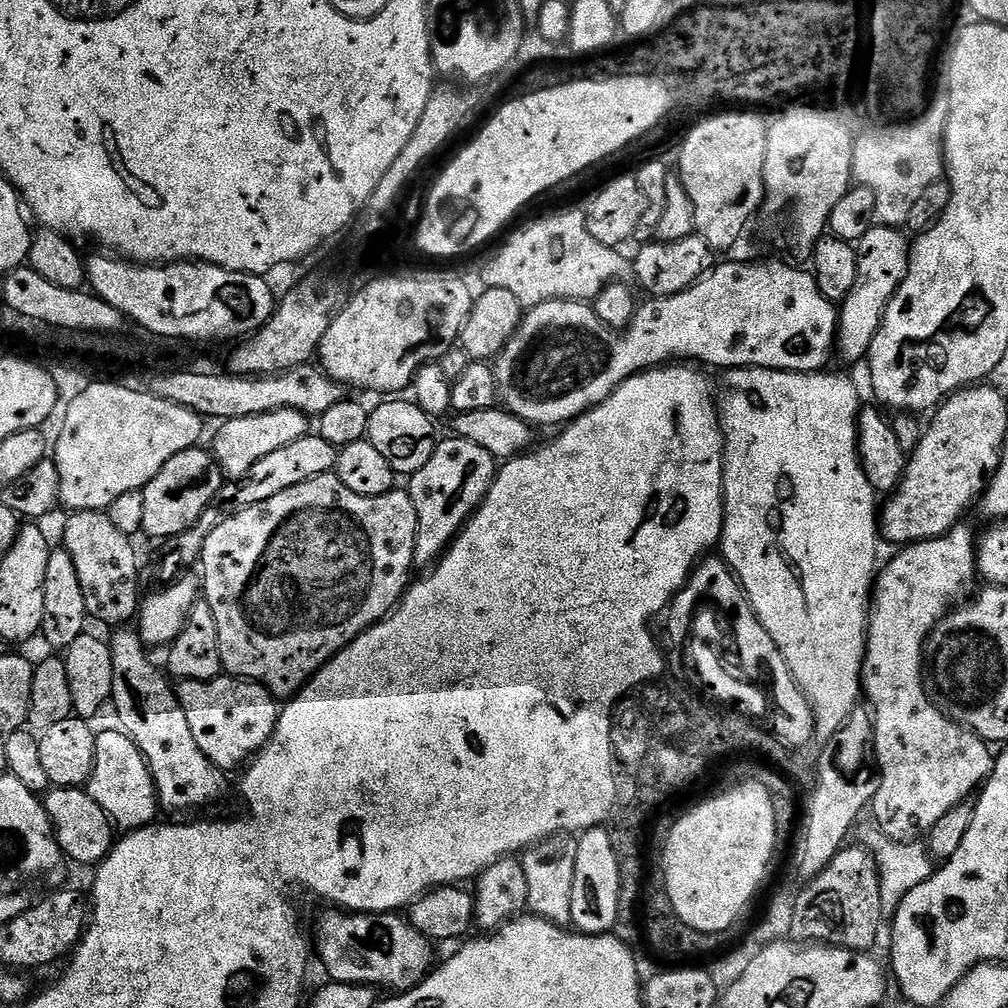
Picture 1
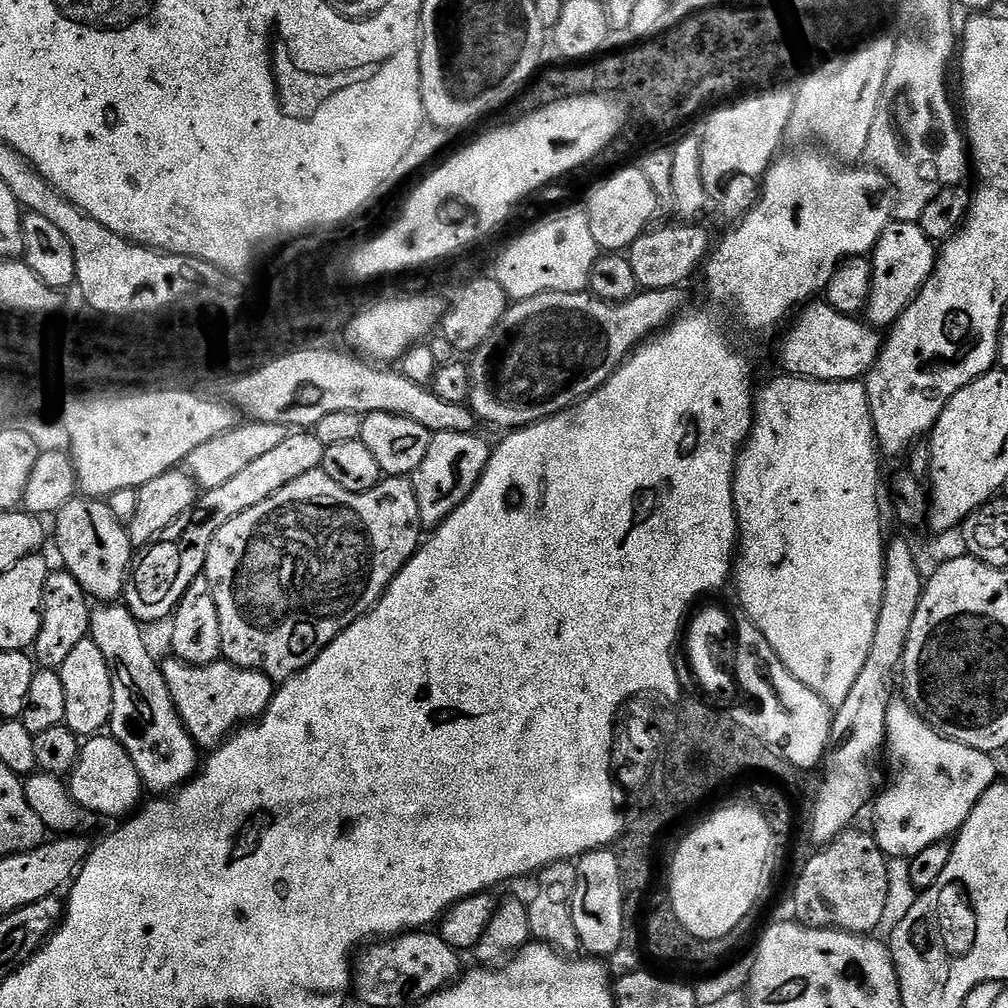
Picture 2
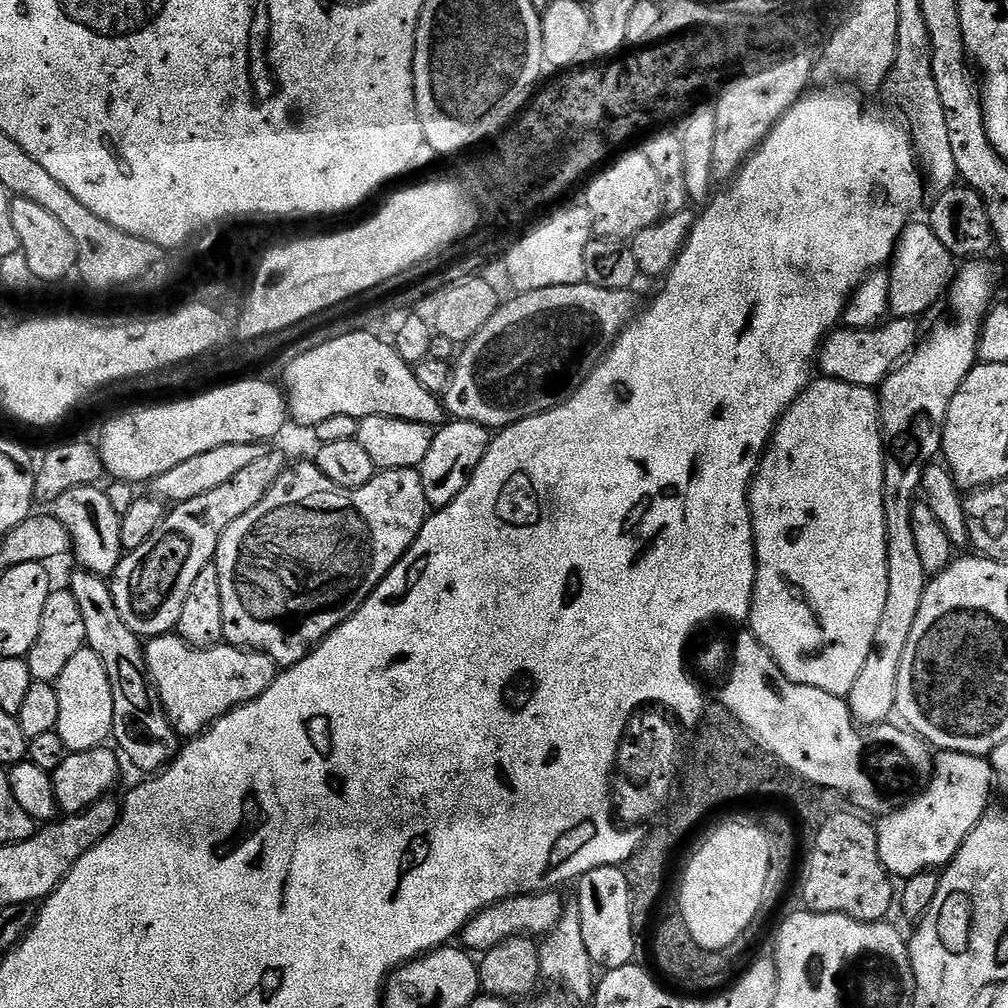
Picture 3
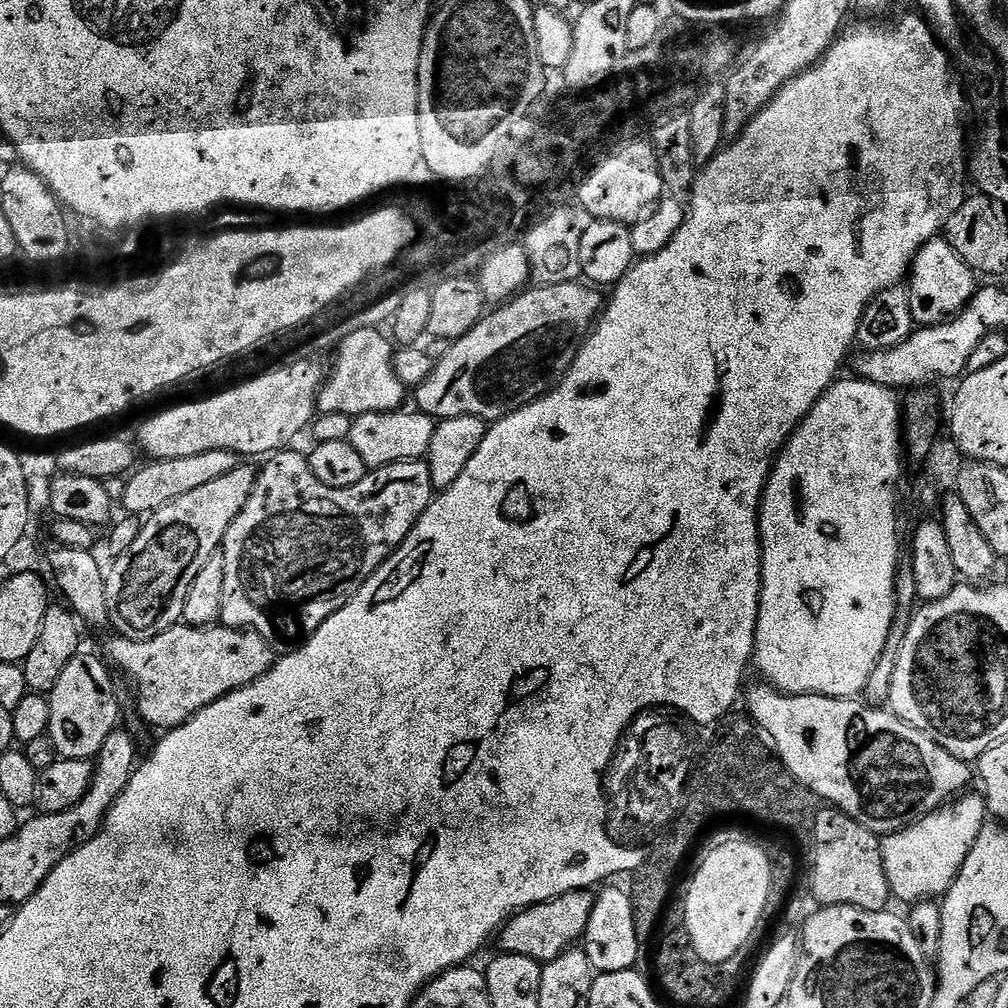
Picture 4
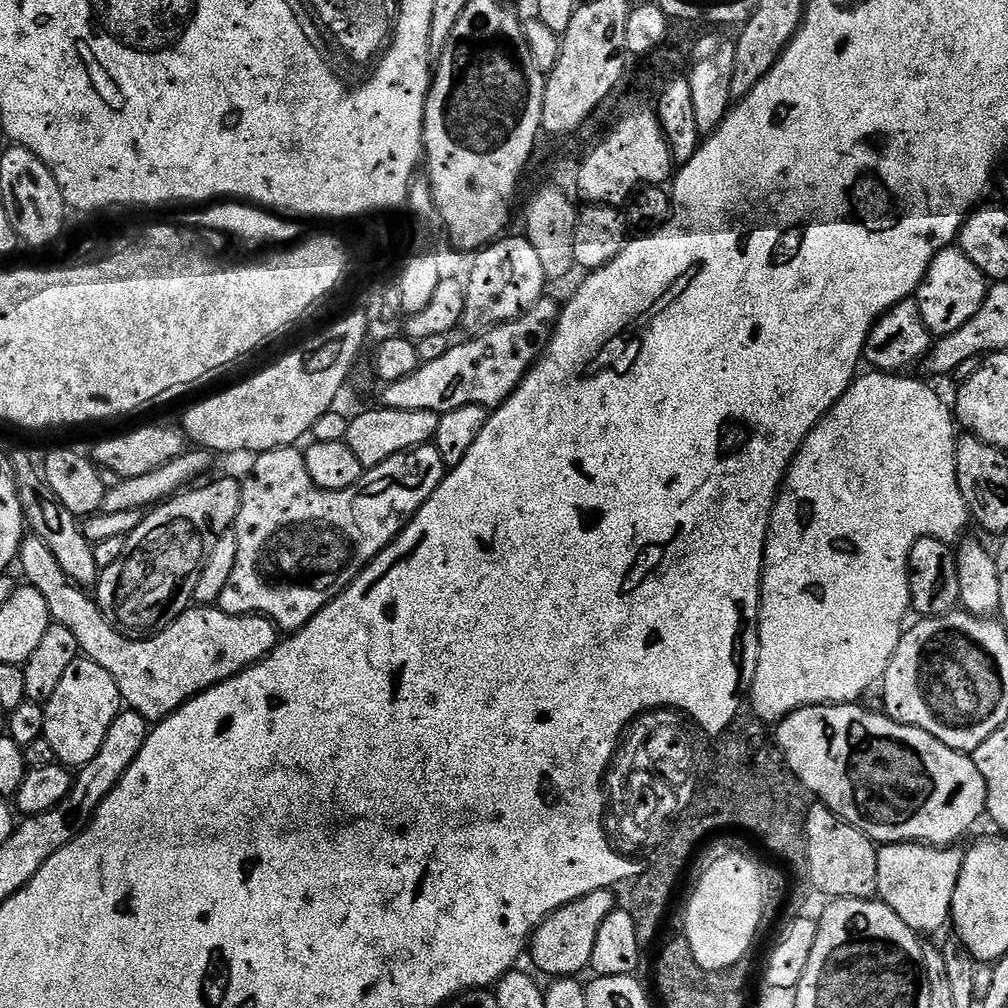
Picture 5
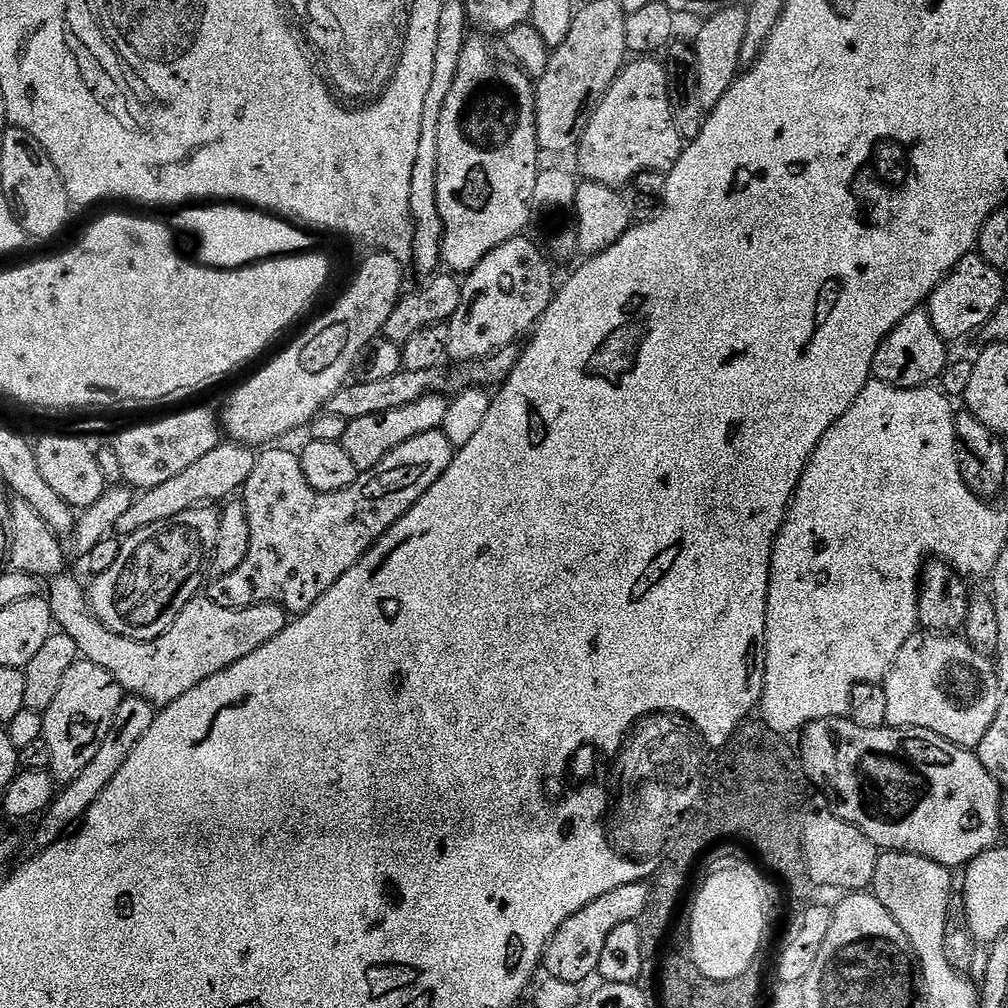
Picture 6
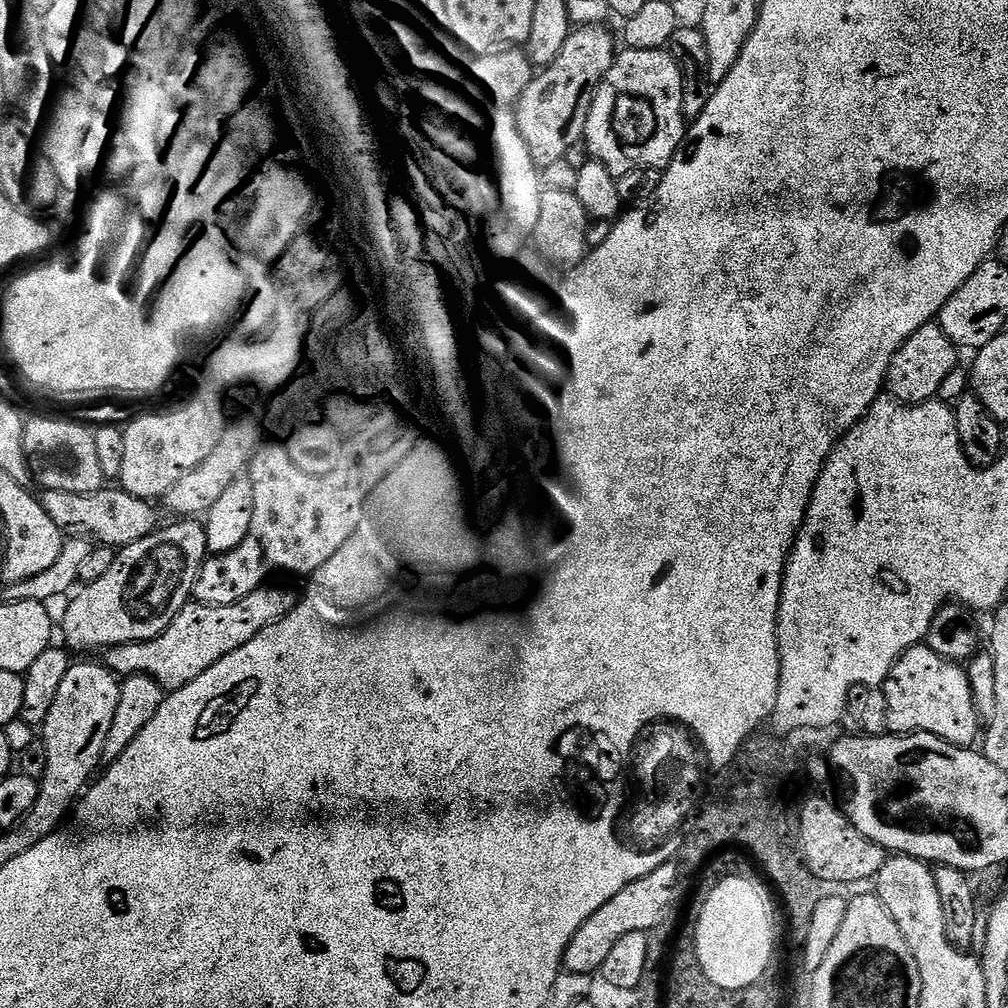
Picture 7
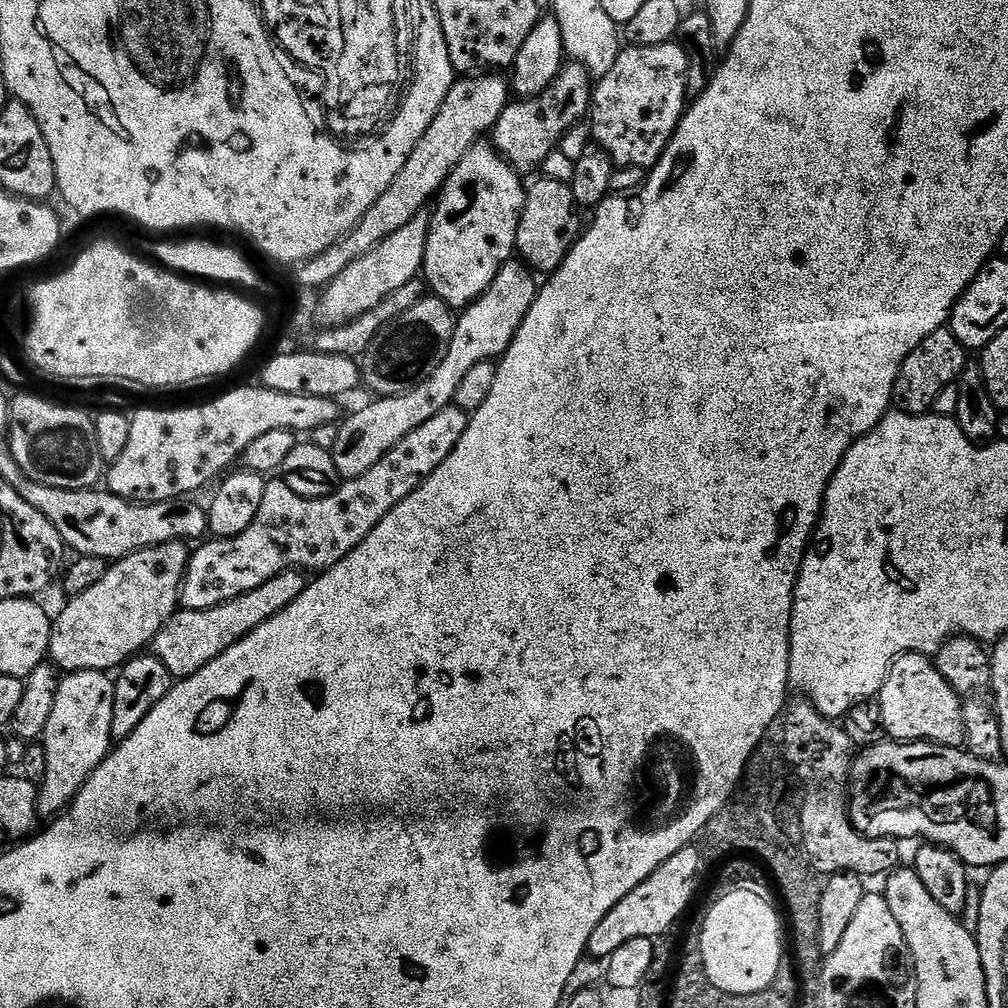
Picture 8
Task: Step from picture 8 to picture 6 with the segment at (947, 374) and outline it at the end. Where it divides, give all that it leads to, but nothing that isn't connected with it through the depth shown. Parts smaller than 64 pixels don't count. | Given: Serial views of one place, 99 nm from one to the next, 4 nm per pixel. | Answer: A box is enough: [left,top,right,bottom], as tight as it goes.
[872,311,950,388]

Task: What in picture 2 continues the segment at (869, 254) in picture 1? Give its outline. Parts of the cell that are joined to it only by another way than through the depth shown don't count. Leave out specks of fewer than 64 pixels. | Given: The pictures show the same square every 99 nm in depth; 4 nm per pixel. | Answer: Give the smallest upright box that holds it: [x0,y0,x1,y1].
[866,219,937,330]

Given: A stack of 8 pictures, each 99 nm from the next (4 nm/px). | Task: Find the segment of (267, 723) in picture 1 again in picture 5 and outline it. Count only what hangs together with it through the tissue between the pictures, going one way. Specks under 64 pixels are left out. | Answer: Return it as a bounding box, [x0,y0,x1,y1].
[18,535,278,722]

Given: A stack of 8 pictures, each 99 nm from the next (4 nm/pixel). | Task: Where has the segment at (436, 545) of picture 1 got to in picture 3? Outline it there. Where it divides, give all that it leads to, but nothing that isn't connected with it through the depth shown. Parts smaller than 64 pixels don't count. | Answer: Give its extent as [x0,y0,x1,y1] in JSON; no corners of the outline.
[418,419,490,509]

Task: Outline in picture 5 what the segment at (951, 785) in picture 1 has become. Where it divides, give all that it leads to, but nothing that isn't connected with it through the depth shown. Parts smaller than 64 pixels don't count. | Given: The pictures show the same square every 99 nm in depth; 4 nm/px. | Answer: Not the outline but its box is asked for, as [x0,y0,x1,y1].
[877,844,964,934]

